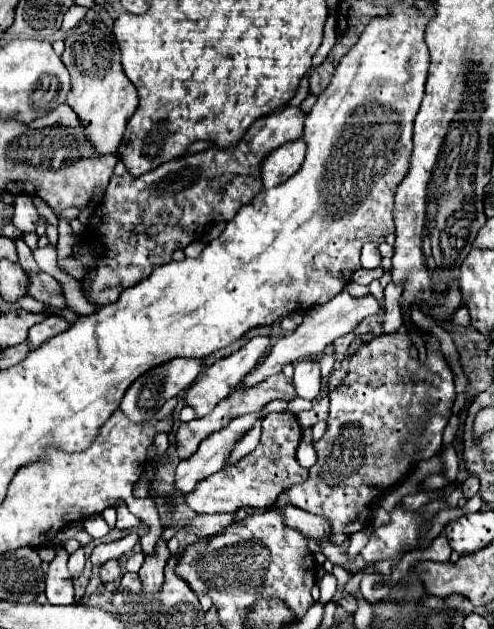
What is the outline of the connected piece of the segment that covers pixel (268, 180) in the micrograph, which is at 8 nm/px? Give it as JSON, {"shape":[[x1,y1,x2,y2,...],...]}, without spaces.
{"shape":[[294,140,292,144,282,144,272,150,260,164,260,180,264,188,274,188,290,174,294,174,304,160,304,140]]}

